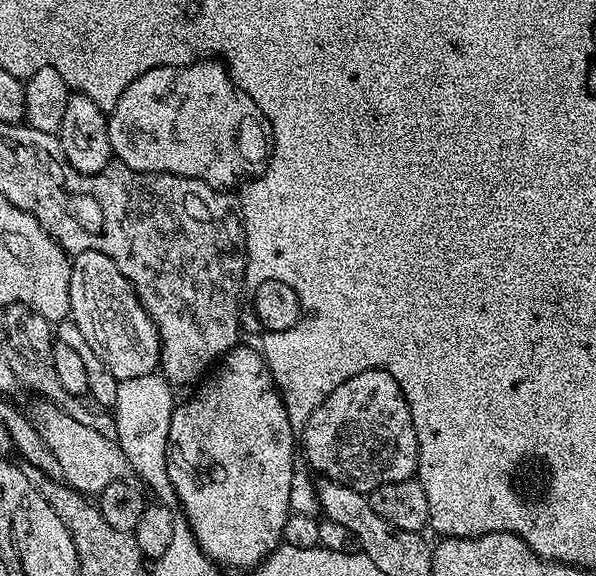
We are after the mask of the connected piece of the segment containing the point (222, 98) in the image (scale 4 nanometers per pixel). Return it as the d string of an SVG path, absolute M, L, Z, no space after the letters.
M212 58L182 65L163 64L160 68L146 70L146 74L126 86L122 98L118 98L112 107L108 116L108 133L113 157L127 168L194 176L211 188L221 190L235 189L241 182L259 176L270 155L270 129L262 110L250 94L233 82L223 63Z

